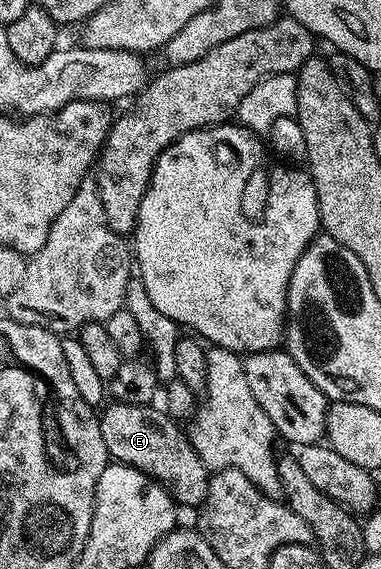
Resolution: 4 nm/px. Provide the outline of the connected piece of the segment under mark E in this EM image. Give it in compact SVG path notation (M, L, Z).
M111 401L99 415L101 441L105 441L107 454L114 462L136 467L150 479L156 479L180 508L195 509L205 501L211 475L197 449L193 449L188 432L179 427L182 426L166 410L155 405L125 405Z

